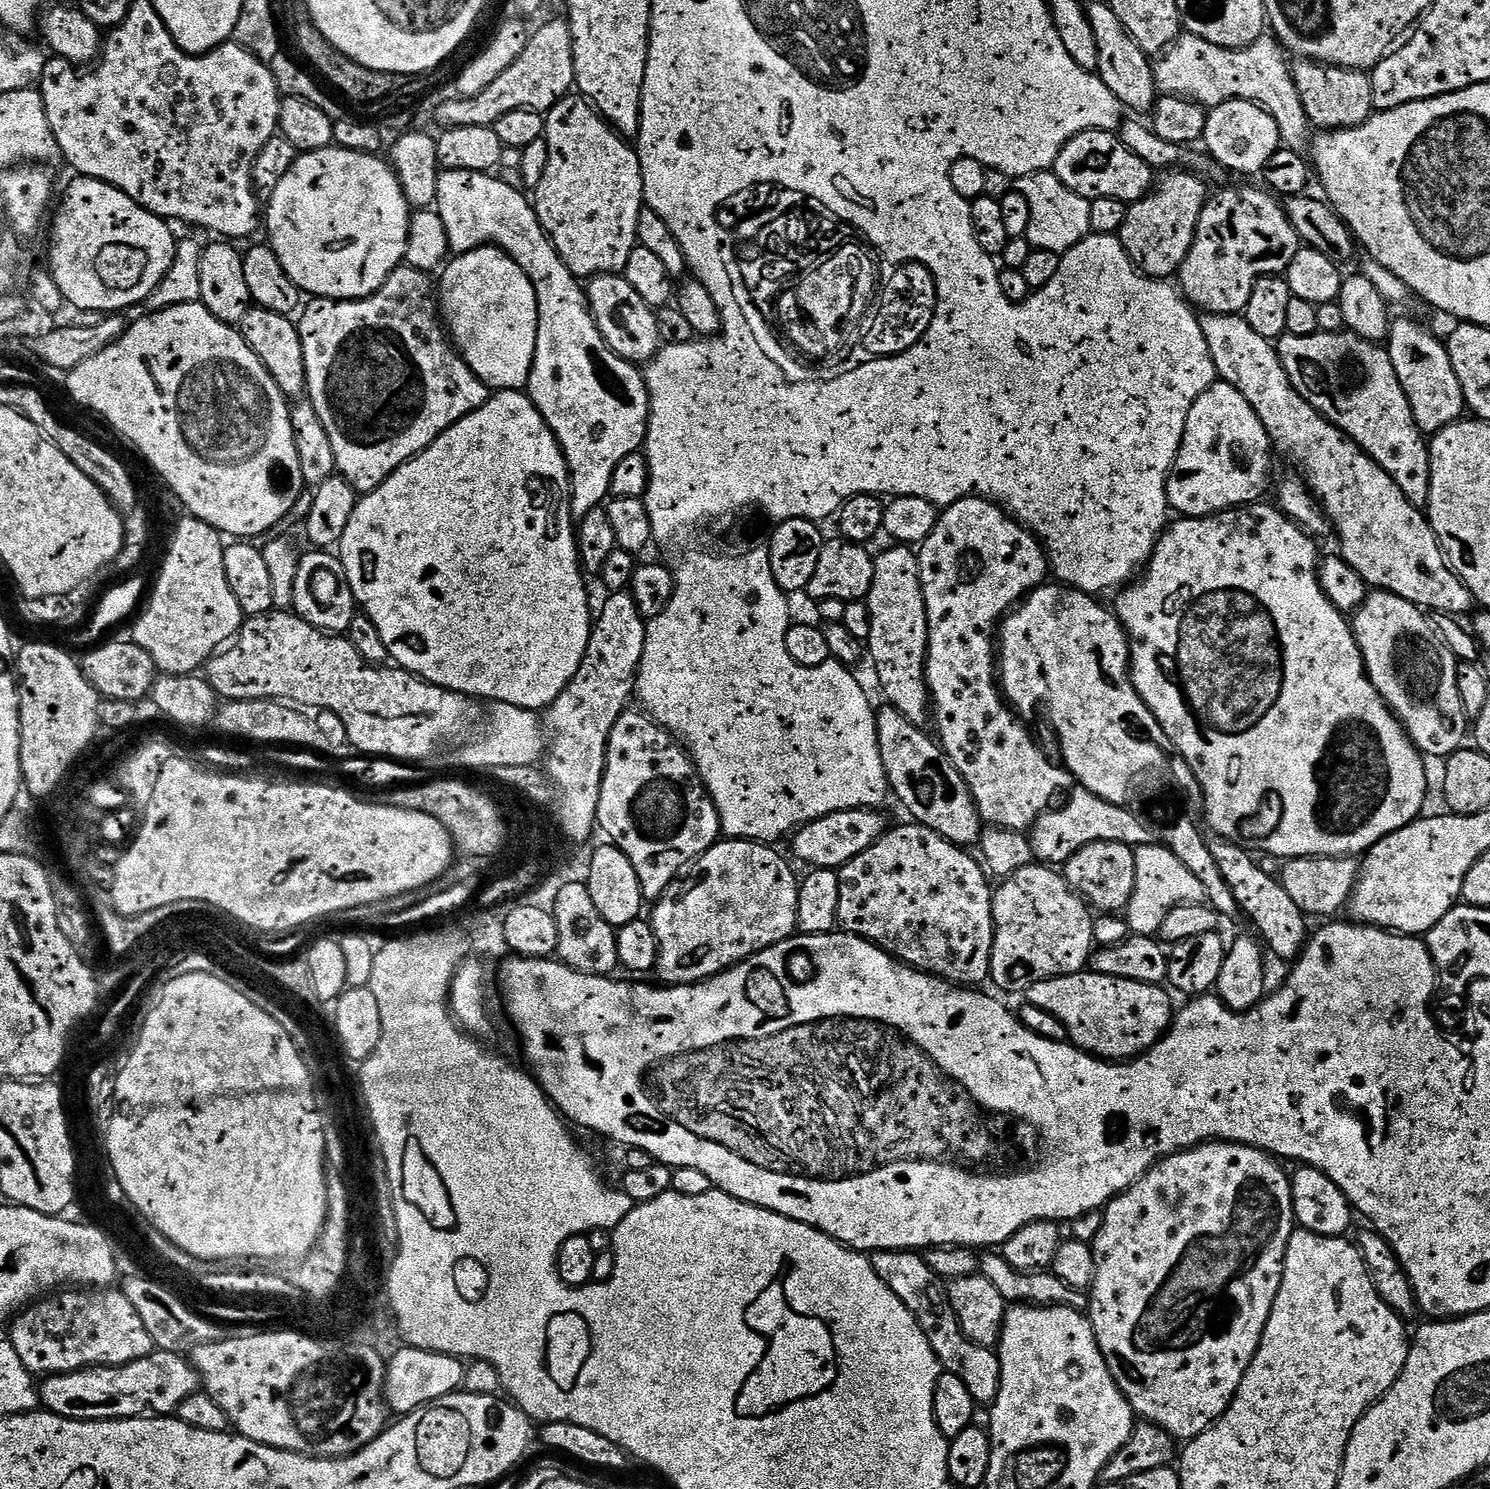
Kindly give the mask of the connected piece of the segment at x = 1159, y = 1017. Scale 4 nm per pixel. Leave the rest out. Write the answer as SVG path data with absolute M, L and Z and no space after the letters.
M1085 970L1030 986L1026 1000L1054 1014L1064 1027L1067 1039L1079 1051L1105 1062L1128 1062L1143 1056L1168 1031L1174 1019L1174 1007L1164 990L1159 984L1143 984Z

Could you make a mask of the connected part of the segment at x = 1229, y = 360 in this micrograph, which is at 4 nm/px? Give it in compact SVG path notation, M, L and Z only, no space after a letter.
M1204 314L1199 317L1199 322L1216 367L1217 377L1230 387L1237 388L1242 398L1250 402L1262 426L1266 426L1273 449L1279 455L1281 452L1286 459L1293 460L1304 471L1303 483L1308 485L1319 507L1324 509L1324 515L1328 517L1334 532L1340 535L1339 555L1343 556L1350 566L1354 566L1354 570L1358 570L1369 589L1392 592L1398 598L1416 604L1429 613L1434 612L1432 614L1447 614L1453 618L1460 618L1463 612L1471 613L1474 601L1470 590L1452 571L1452 565L1448 563L1448 557L1440 548L1427 515L1408 501L1406 494L1402 494L1402 490L1394 482L1394 478L1390 478L1390 474L1386 474L1386 470L1382 470L1378 462L1374 462L1353 440L1300 397L1282 366L1273 341L1262 338L1262 334L1252 329L1240 314Z

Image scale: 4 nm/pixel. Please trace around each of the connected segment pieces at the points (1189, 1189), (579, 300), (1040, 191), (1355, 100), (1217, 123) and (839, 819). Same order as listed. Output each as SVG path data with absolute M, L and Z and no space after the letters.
M1209 1142L1206 1144L1197 1144L1195 1148L1186 1148L1183 1152L1175 1152L1172 1156L1166 1156L1163 1160L1159 1160L1157 1164L1146 1173L1141 1180L1137 1180L1135 1184L1131 1184L1125 1192L1121 1192L1119 1196L1112 1197L1103 1209L1100 1233L1096 1239L1092 1241L1092 1254L1094 1256L1094 1266L1096 1273L1092 1279L1092 1287L1090 1289L1090 1319L1092 1321L1092 1329L1096 1335L1098 1346L1104 1355L1106 1366L1110 1370L1110 1374L1114 1378L1114 1382L1122 1390L1122 1394L1128 1399L1128 1405L1137 1417L1143 1418L1151 1424L1156 1424L1160 1428L1164 1428L1169 1435L1175 1437L1177 1441L1187 1442L1196 1436L1201 1436L1214 1421L1219 1420L1222 1413L1228 1409L1230 1402L1234 1398L1234 1394L1238 1390L1238 1386L1242 1386L1242 1378L1246 1374L1246 1370L1250 1366L1250 1362L1254 1358L1254 1354L1260 1345L1262 1334L1266 1330L1266 1322L1270 1318L1270 1310L1274 1306L1274 1298L1280 1289L1282 1282L1282 1274L1284 1273L1284 1259L1286 1258L1286 1250L1288 1243L1294 1231L1294 1217L1292 1215L1292 1182L1289 1173L1283 1172L1276 1164L1269 1153L1264 1152L1261 1148L1252 1148L1249 1144L1234 1144L1231 1142Z
M441 171L434 208L445 224L448 247L453 253L461 254L484 245L495 245L522 268L533 284L537 296L537 344L526 392L564 452L572 485L572 514L579 518L590 514L590 510L601 507L609 499L614 466L618 466L626 454L641 451L645 443L650 415L646 376L637 365L614 354L602 338L596 319L588 308L588 297L581 281L556 253L556 247L544 233L529 197L527 200L518 189L494 177L486 172Z
M1041 170L1026 176L1019 176L1014 182L1015 191L1023 195L1030 205L1030 226L1024 237L1034 250L1050 250L1065 253L1072 251L1091 233L1091 201L1074 194L1053 171Z
M1300 62L1297 65L1292 68L1292 77L1296 80L1296 89L1302 98L1302 106L1313 129L1357 128L1374 115L1372 77L1367 71L1355 68L1333 68L1315 62Z
M1231 100L1217 104L1208 112L1203 147L1220 166L1232 172L1263 173L1270 158L1281 147L1280 130L1276 119L1250 100Z
M851 808L845 812L835 812L803 824L791 833L792 852L804 864L809 864L809 869L831 868L839 870L846 862L850 862L862 850L866 850L879 836L884 835L883 811L874 808Z

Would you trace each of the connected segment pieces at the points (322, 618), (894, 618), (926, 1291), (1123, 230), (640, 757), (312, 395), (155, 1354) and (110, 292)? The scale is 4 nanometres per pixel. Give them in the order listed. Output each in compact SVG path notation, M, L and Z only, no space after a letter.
M328 550L309 551L305 556L301 555L297 562L291 611L323 632L347 633L350 622L354 622L358 615L358 605L340 557Z
M891 546L885 550L881 556L875 557L876 565L874 566L874 582L870 586L866 597L866 603L870 610L870 638L866 641L866 652L872 655L872 664L876 667L876 676L880 679L880 684L884 687L884 696L889 705L897 708L911 724L917 726L923 725L924 719L930 716L930 697L928 695L928 682L924 678L924 661L928 659L928 619L926 618L926 602L924 601L924 587L920 581L920 558L919 555L911 547L908 546Z
M907 1248L880 1250L871 1253L870 1259L874 1274L878 1274L878 1278L882 1278L882 1282L886 1282L886 1286L890 1286L890 1290L894 1290L894 1294L898 1294L898 1298L904 1303L906 1310L910 1310L914 1314L914 1318L920 1324L922 1334L926 1334L926 1342L930 1342L930 1350L934 1350L934 1354L938 1358L941 1369L955 1374L957 1378L962 1378L962 1382L966 1382L977 1405L991 1405L998 1394L1000 1385L1000 1357L993 1349L978 1346L974 1342L970 1342L970 1338L966 1338L966 1334L960 1329L960 1323L954 1314L954 1306L950 1306L948 1286L945 1280L938 1274L934 1274L934 1270L930 1270L930 1266L926 1266L923 1255L916 1250Z
M1172 170L1161 176L1164 177L1161 180L1159 177L1158 183L1143 200L1128 205L1128 213L1118 233L1120 239L1124 241L1124 249L1128 257L1132 259L1132 263L1144 275L1153 278L1175 277L1179 273L1186 254L1190 254L1190 246L1194 242L1194 234L1202 210L1210 199L1210 191L1208 192L1206 186L1208 184L1192 171Z
M626 710L618 722L614 722L614 730L608 739L596 823L599 831L604 831L609 836L605 837L630 860L643 899L655 902L713 842L721 839L722 829L718 810L696 773L692 757L683 747L678 746L676 737L660 727L651 716L640 710L632 711Z
M401 266L395 268L388 275L388 281L365 300L334 301L312 298L303 305L299 313L298 327L308 379L306 394L314 408L318 410L318 416L322 418L322 426L326 426L326 434L330 434L330 446L334 446L337 473L343 476L357 494L367 494L380 487L387 476L397 472L407 460L412 459L419 452L425 452L447 428L457 424L468 413L478 410L489 398L489 387L475 376L474 370L468 368L467 363L454 347L453 341L446 335L446 328L438 311L438 292L432 278L429 273L420 269Z
M154 1350L146 1358L138 1358L129 1364L105 1364L98 1368L85 1368L79 1372L61 1372L59 1374L48 1374L43 1377L44 1385L41 1383L38 1388L40 1403L47 1411L54 1413L55 1416L70 1418L71 1420L133 1420L139 1416L155 1414L165 1418L171 1417L175 1413L177 1406L186 1398L190 1398L201 1387L200 1375L192 1367L187 1359L183 1360L180 1352L166 1352L163 1350Z
M77 175L64 192L64 201L52 220L52 245L48 248L50 271L65 301L96 314L120 314L123 308L143 305L149 294L166 278L176 257L177 237L168 229L168 221L134 202L125 192L101 180Z

